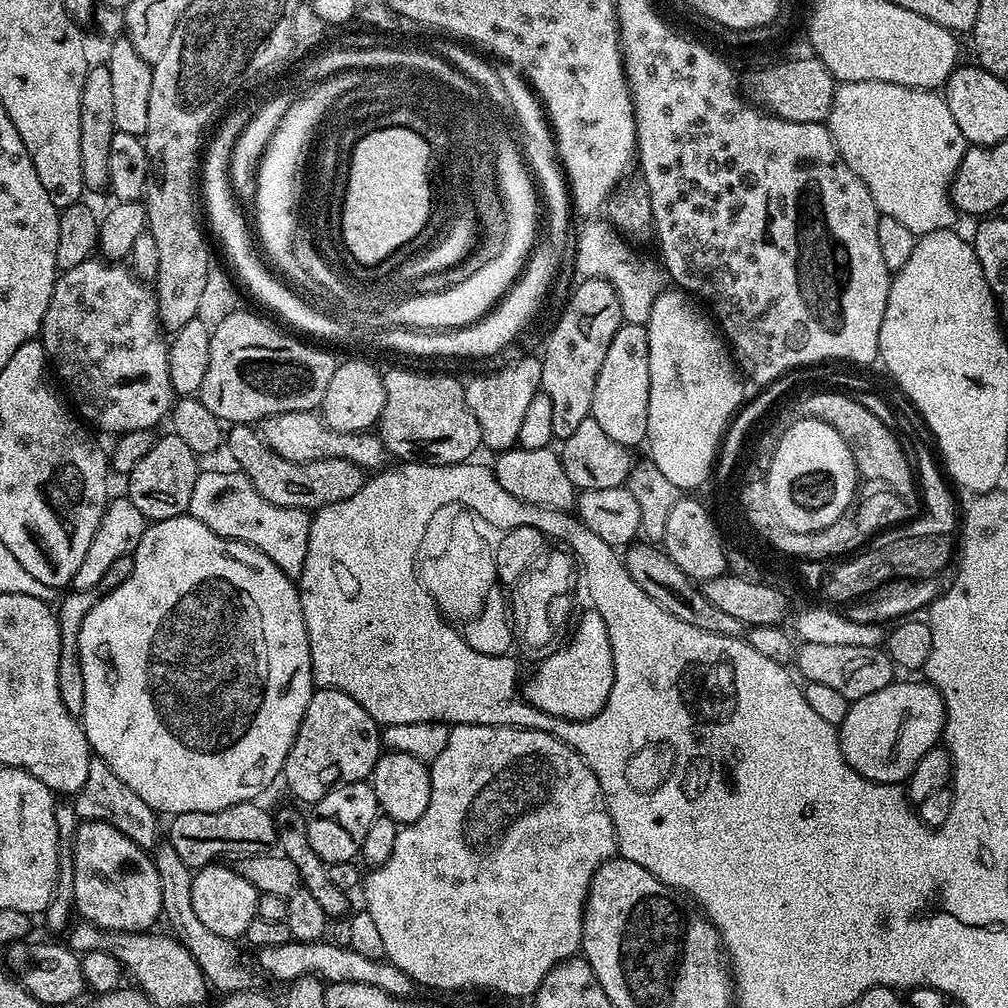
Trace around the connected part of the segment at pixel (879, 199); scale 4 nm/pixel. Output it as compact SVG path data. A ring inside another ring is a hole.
M894 82L841 83L834 94L826 127L846 166L866 182L870 198L874 198L881 216L902 222L902 226L908 227L917 238L955 225L952 223L958 219L958 213L952 204L950 189L964 157L966 141L950 115L943 95L923 88L898 86Z

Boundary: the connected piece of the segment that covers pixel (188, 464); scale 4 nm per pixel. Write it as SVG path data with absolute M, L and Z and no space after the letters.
M167 434L161 440L159 437L146 454L146 458L142 458L142 462L138 462L134 466L134 470L127 473L126 495L128 500L134 502L134 506L138 506L138 510L142 510L142 514L149 522L185 515L190 506L190 494L194 494L194 482L198 475L196 462L198 462L198 456L190 450L189 446L186 446L185 442L182 442L182 439L173 434Z

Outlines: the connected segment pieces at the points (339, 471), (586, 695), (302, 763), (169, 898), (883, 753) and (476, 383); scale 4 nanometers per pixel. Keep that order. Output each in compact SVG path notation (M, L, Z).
M251 424L231 425L226 432L226 448L227 446L233 462L236 463L233 465L253 483L254 490L274 506L305 510L325 508L334 502L342 502L342 498L354 498L354 494L362 490L366 479L365 469L342 458L290 462L274 454L274 450L270 450L270 446Z
M590 612L582 618L576 640L570 650L556 654L544 666L538 658L530 656L530 664L526 664L526 674L518 686L514 686L516 696L525 706L533 706L533 711L549 715L564 724L582 724L580 716L592 718L598 714L600 702L604 702L608 688L612 686L612 670L614 664L610 660L612 634L608 629L608 620L597 612Z
M316 688L310 702L306 706L306 714L298 726L298 734L290 746L290 754L286 754L286 762L282 780L288 783L288 788L301 800L305 806L316 804L330 790L339 784L353 784L359 780L367 781L372 775L376 759L382 751L382 728L377 724L350 694L337 688Z
M167 842L156 846L153 860L161 883L161 915L172 930L171 935L191 954L215 991L218 989L222 994L249 991L253 987L252 972L244 965L244 960L240 957L239 943L236 940L223 939L220 935L214 934L212 930L203 926L198 919L198 914L194 913L193 871L182 862L182 858L175 853L172 844Z
M897 679L882 686L882 690L849 703L846 718L838 726L840 749L846 762L862 778L875 784L903 785L914 766L918 766L918 758L941 743L940 736L945 735L944 699L927 679L919 679Z
M528 356L525 360L502 369L501 372L492 372L489 376L476 376L464 384L464 397L474 418L478 418L480 442L485 449L489 448L492 454L499 454L508 448L517 447L518 429L526 415L526 406L530 406L534 394L541 391L541 378L540 360Z

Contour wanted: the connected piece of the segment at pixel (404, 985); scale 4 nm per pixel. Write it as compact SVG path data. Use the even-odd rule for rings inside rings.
M311 940L309 944L289 942L282 946L266 946L255 953L256 960L264 972L269 972L276 980L291 982L303 976L316 976L328 984L334 982L366 982L366 986L378 986L378 990L386 990L391 996L413 995L414 981L398 966L389 964L387 959L365 958L358 950L344 947L333 942Z

